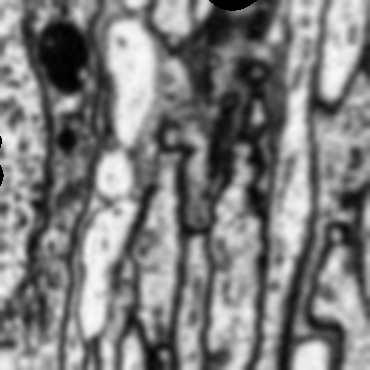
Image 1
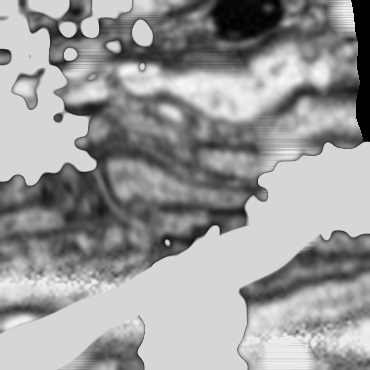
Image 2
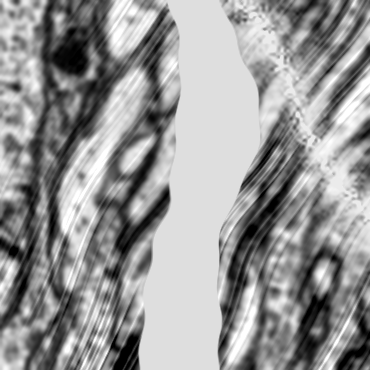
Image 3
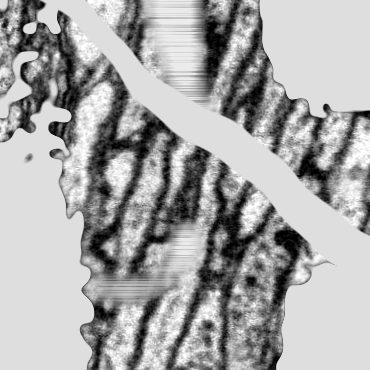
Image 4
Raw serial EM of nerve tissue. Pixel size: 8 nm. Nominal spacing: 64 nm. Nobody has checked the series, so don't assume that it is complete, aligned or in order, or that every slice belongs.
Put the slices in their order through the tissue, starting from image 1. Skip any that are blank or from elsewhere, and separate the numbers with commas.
1, 2, 3, 4

